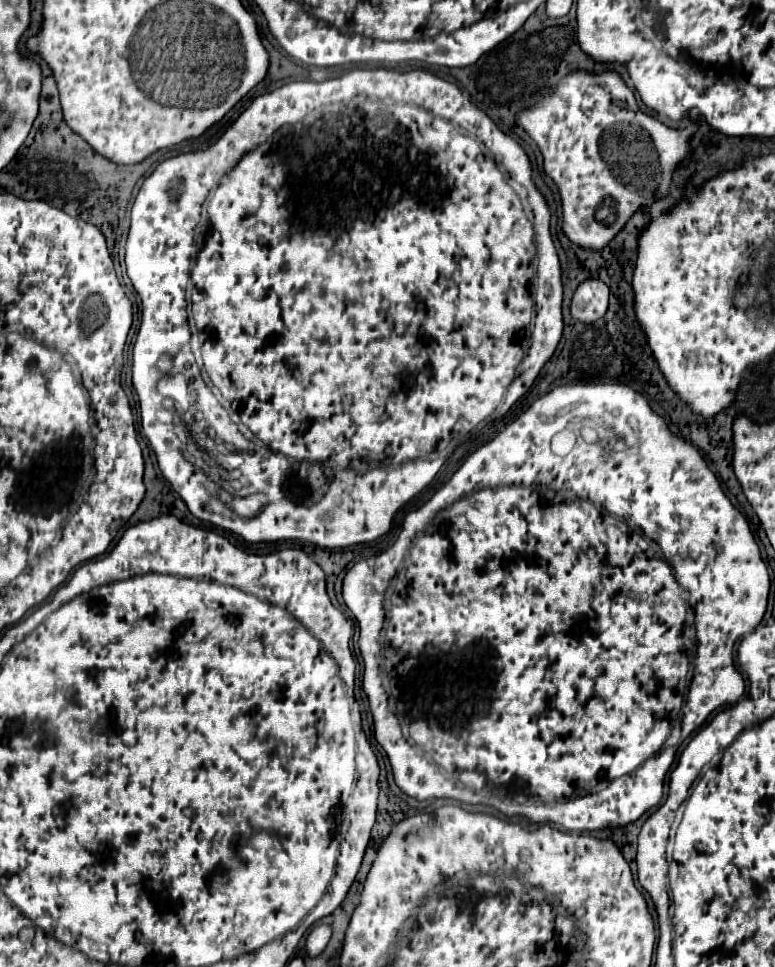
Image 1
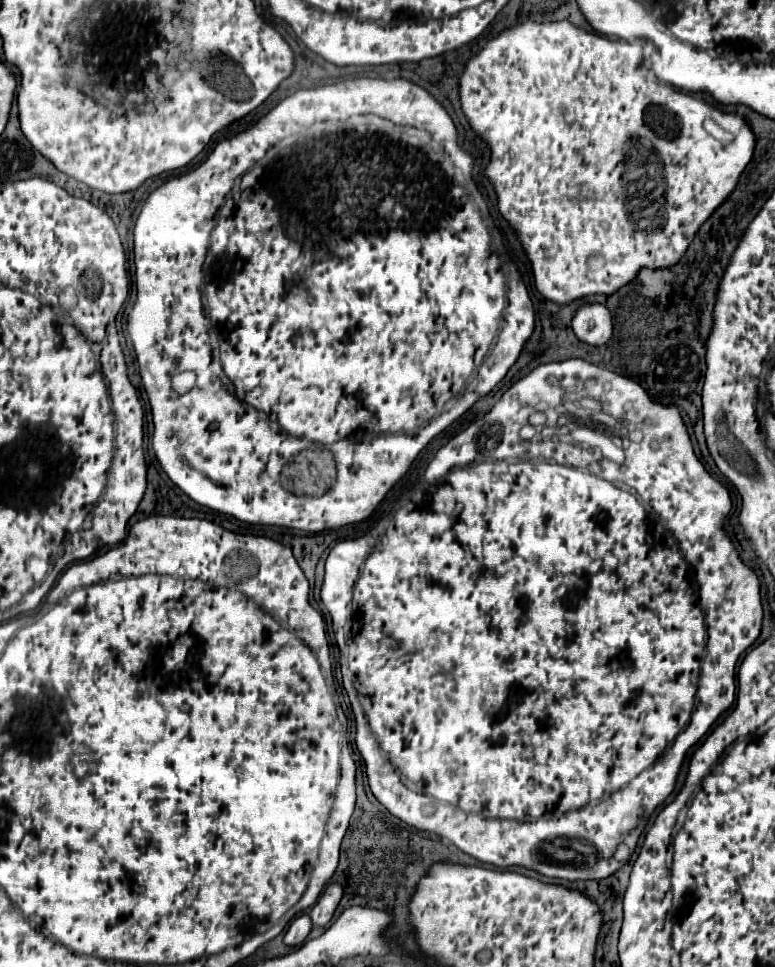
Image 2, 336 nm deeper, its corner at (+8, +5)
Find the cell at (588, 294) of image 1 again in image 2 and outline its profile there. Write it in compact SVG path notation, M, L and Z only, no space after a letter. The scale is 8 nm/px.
M584 304L572 320L574 334L590 346L606 346L612 338L612 316L604 304Z

